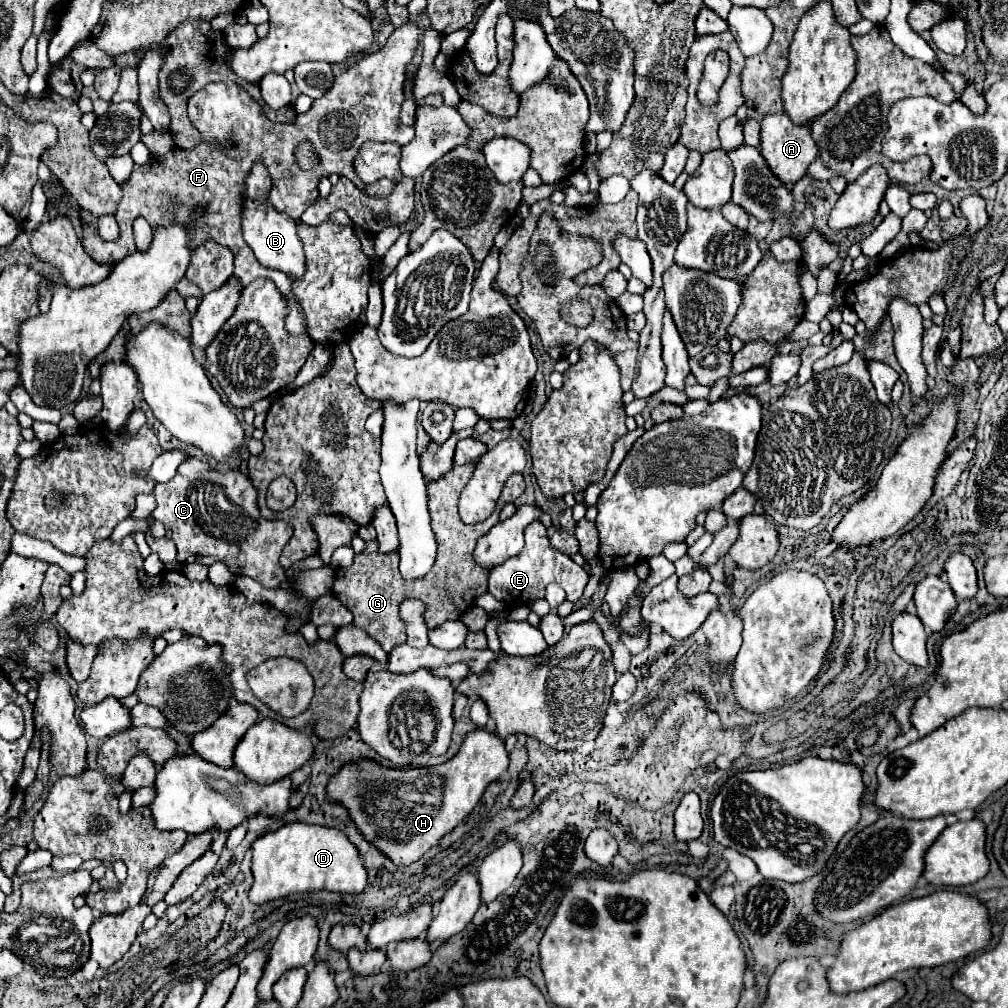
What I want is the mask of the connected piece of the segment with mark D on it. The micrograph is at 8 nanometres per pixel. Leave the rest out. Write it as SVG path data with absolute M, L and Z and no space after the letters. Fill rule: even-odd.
M284 824L252 844L254 886L248 892L250 902L264 904L298 892L340 892L360 894L366 888L366 868L358 858L356 846L340 832L314 824Z

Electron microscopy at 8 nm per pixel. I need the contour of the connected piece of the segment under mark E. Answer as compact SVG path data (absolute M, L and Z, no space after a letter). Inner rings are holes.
M532 522L526 532L526 546L520 552L520 556L510 558L508 562L496 566L490 570L490 578L488 578L488 592L506 604L506 608L512 606L520 606L520 604L528 604L532 600L544 598L546 586L548 584L558 584L566 590L566 596L570 602L578 602L582 596L584 586L588 584L588 574L584 566L578 566L570 556L564 556L560 552L554 552L546 534L546 528L542 526L542 522Z

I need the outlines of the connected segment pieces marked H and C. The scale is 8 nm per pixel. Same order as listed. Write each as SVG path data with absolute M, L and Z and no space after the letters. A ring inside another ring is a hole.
M474 730L464 738L458 754L440 766L386 768L372 758L344 764L328 782L326 796L340 804L366 842L376 846L394 866L418 862L430 848L450 834L478 806L488 784L508 770L504 742L486 730Z
M188 458L180 464L176 470L176 476L168 484L156 484L152 490L156 498L156 508L152 516L160 520L166 526L166 536L176 542L178 548L178 560L182 564L190 562L200 562L206 566L212 566L216 560L224 560L224 564L234 572L234 574L250 574L254 580L258 580L264 588L278 588L286 576L284 568L280 566L280 554L288 540L292 538L292 526L282 520L266 520L260 516L260 508L256 502L256 488L252 486L250 478L242 472L216 472L210 470L206 462L198 458ZM206 522L216 522L220 526L210 526L206 528Z

